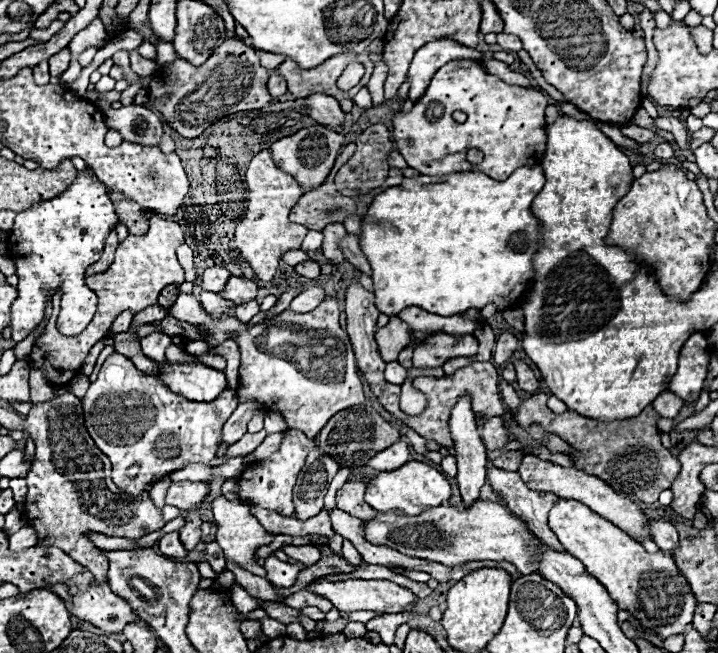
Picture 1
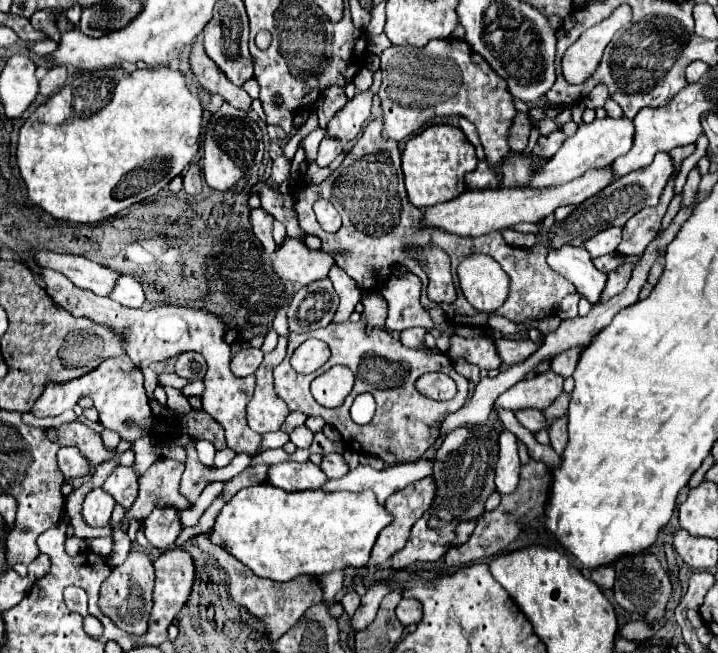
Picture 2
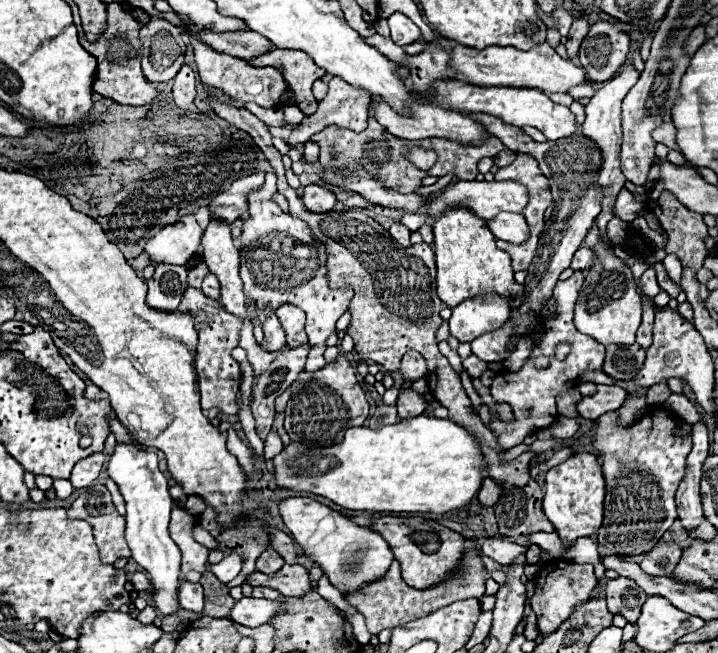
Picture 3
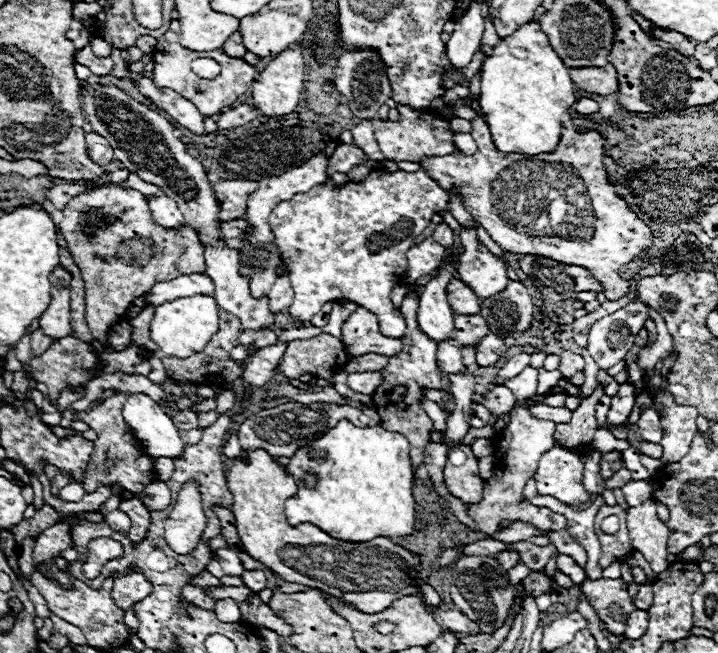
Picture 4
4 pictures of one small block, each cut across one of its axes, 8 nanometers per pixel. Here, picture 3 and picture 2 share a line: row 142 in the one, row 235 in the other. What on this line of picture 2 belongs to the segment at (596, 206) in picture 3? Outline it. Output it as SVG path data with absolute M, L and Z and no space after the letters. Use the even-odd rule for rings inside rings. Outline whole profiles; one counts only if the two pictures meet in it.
M660 152L654 162L646 168L640 168L636 172L630 172L622 178L616 178L610 186L606 186L602 192L590 196L588 200L584 200L582 204L578 204L574 208L572 214L568 214L562 222L554 222L552 226L548 226L548 230L544 234L540 232L532 232L532 234L522 234L522 232L514 232L514 230L504 230L504 240L510 246L518 246L518 248L532 248L536 242L538 244L550 244L550 248L558 250L562 246L582 246L586 240L590 240L592 236L596 236L598 232L610 228L610 226L624 226L636 212L640 212L642 208L654 206L658 204L658 198L668 182L672 174L672 160L666 152Z

